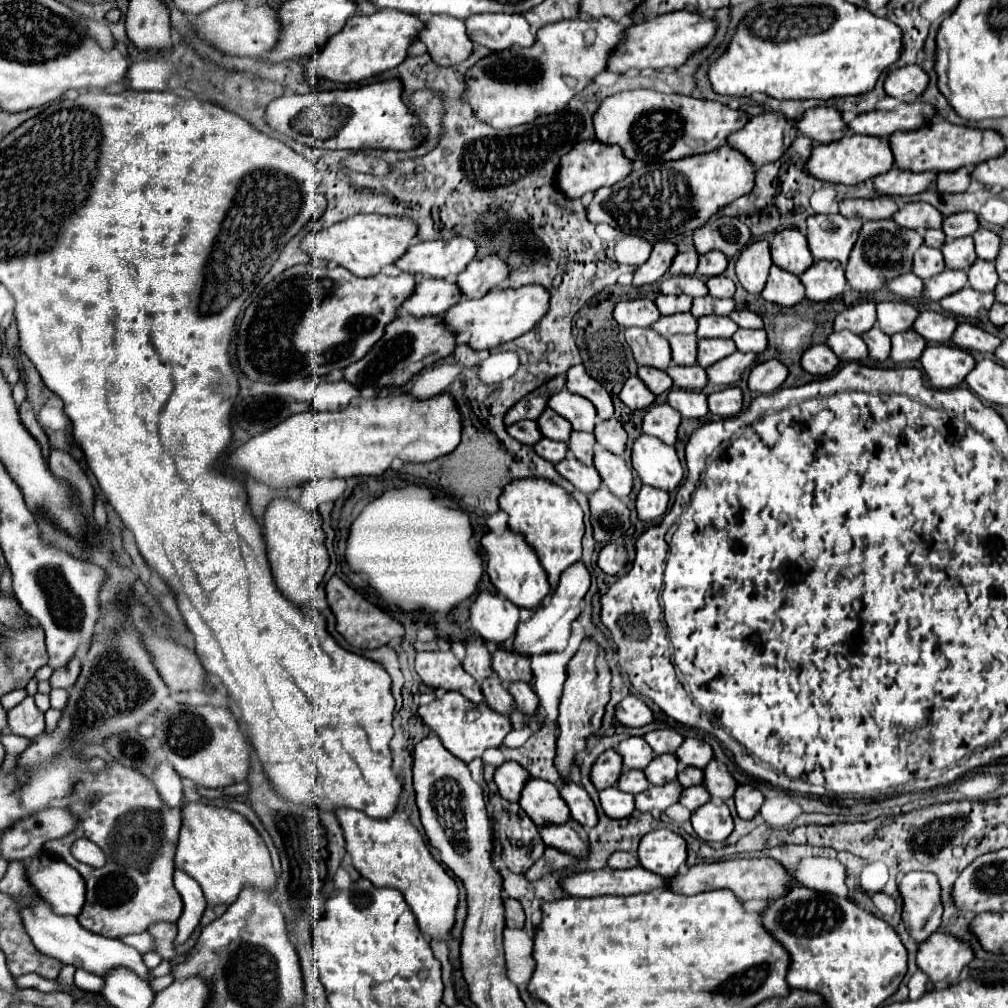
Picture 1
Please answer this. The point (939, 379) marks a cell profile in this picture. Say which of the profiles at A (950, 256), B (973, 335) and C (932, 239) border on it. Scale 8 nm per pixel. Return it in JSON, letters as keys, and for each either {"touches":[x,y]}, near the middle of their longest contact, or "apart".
{"A":"apart","B":{"touches":[963,348]},"C":"apart"}

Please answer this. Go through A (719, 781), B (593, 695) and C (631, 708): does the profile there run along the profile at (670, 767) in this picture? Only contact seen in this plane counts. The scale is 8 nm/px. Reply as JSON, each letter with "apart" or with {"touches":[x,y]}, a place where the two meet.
{"A":"apart","B":"apart","C":"apart"}

